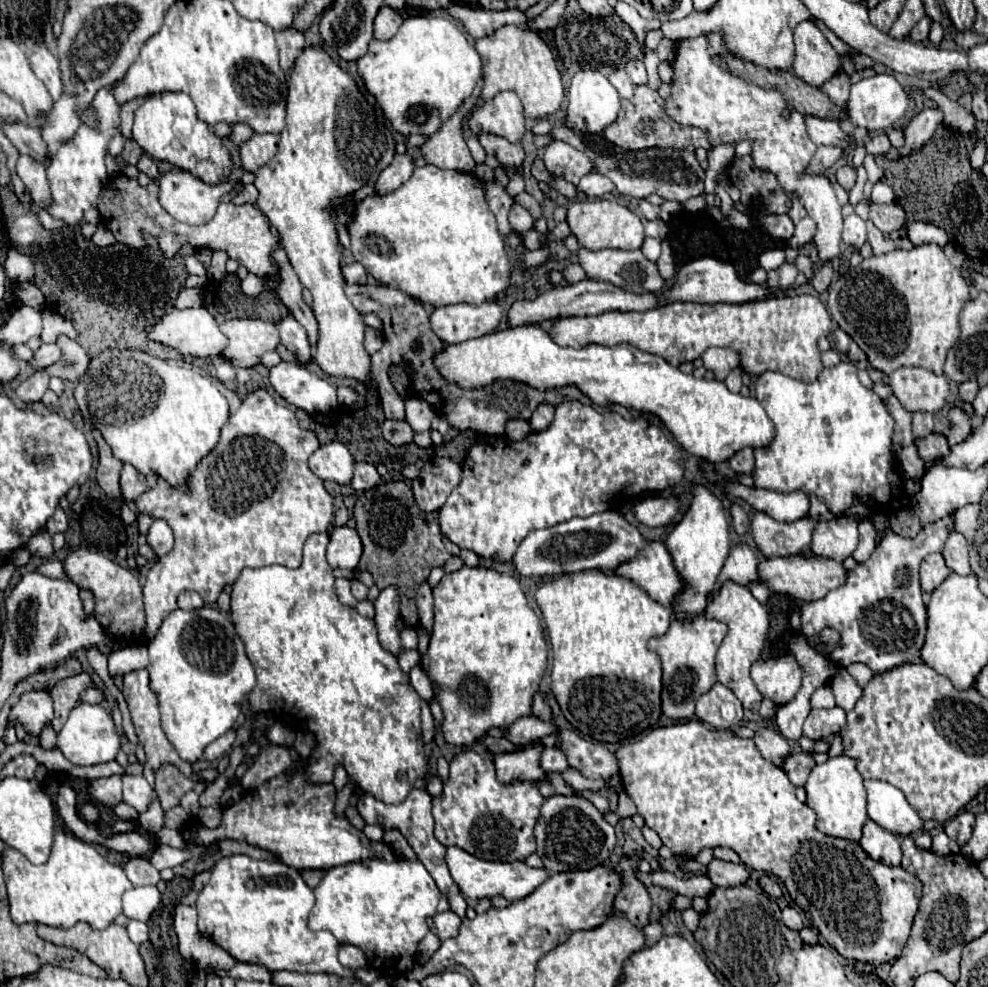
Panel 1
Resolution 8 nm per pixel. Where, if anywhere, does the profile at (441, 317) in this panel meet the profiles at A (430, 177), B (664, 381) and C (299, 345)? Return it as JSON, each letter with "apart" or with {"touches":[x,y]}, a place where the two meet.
{"A":{"touches":[463,302]},"B":{"touches":[471,338]},"C":"apart"}

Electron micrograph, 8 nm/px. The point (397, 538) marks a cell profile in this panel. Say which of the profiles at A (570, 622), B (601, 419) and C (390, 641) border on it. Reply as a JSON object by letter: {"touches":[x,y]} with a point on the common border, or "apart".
{"A":"apart","B":{"touches":[445,534]},"C":{"touches":[398,596]}}

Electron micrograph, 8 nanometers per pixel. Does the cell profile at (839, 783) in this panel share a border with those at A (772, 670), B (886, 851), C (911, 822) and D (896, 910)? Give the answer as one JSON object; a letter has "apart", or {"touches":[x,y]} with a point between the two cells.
{"A":"apart","B":{"touches":[861,830]},"C":{"touches":[866,799]},"D":{"touches":[823,832]}}

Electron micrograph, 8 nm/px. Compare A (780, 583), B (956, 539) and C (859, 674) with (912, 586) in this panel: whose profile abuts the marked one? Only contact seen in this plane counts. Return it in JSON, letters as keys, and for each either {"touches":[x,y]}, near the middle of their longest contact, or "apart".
{"A":{"touches":[828,592]},"B":{"touches":[946,540]},"C":{"touches":[863,664]}}

